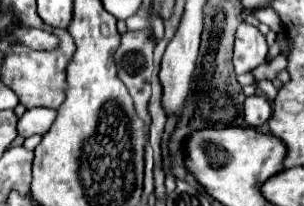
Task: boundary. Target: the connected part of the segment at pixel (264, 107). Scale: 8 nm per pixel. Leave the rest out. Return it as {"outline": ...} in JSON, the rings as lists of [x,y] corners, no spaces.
{"outline":[[[252,95],[252,97],[246,97],[246,103],[244,103],[244,119],[250,127],[260,127],[262,123],[266,123],[272,115],[272,105],[262,99],[262,95]]]}

